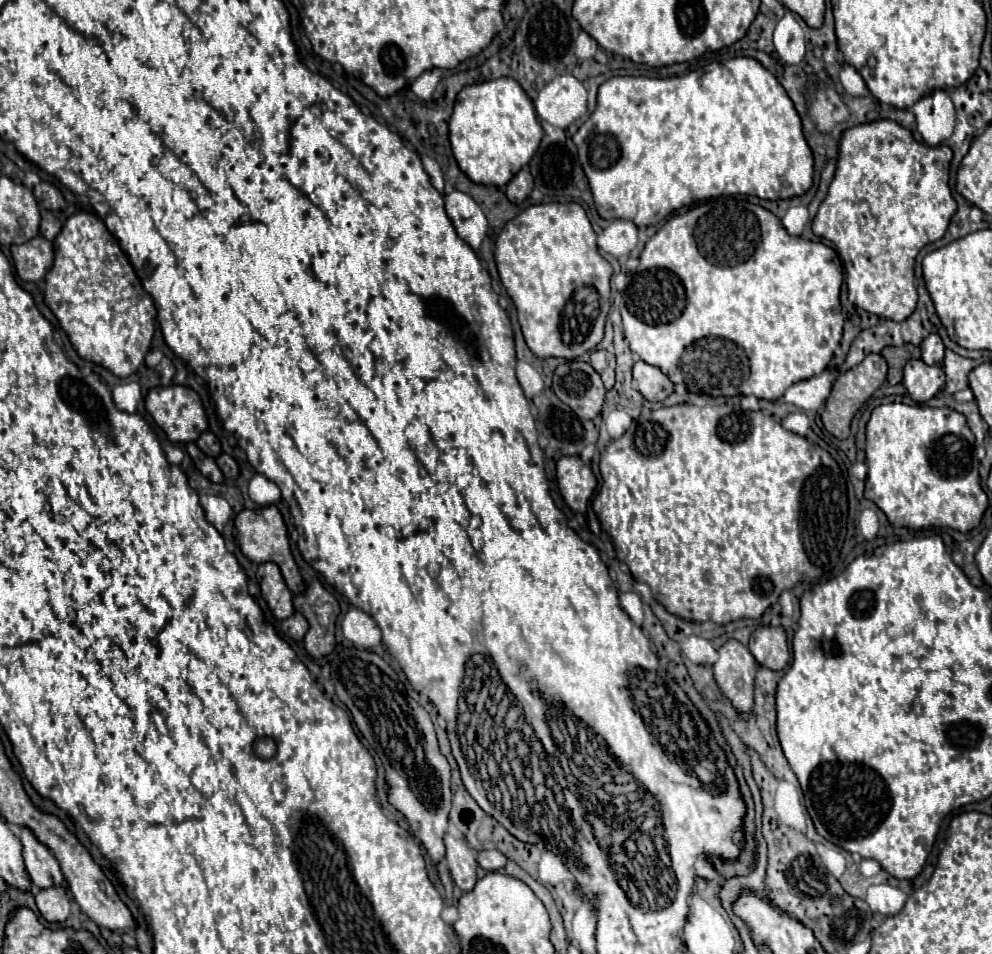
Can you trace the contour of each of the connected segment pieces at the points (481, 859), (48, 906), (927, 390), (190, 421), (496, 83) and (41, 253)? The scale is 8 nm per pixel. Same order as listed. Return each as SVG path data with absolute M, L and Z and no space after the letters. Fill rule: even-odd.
M483 850L477 854L477 864L487 872L495 872L495 870L505 868L507 858L499 850Z
M63 888L39 890L35 894L35 904L39 908L41 918L51 922L51 924L65 922L69 912L71 912L71 898Z
M909 360L903 368L903 386L915 402L927 402L945 386L945 372L937 366L927 366L923 360Z
M171 384L171 386L151 388L145 398L145 408L153 416L157 426L165 430L171 442L195 442L197 436L207 430L207 416L205 416L203 404L197 392L193 392L189 386Z
M497 78L473 86L465 86L455 100L453 114L449 120L449 142L459 168L477 184L505 186L535 154L543 138L543 128L533 112L533 102L513 78Z
M35 236L25 244L13 244L11 256L21 280L39 282L53 264L53 244L43 236Z

